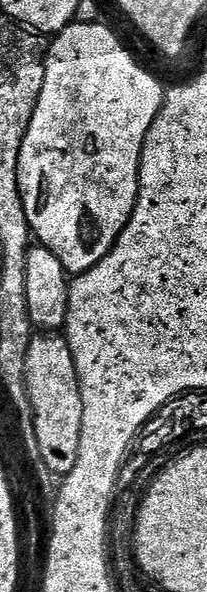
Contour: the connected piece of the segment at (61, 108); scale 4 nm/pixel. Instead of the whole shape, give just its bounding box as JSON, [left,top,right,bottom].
[19,20,167,276]

